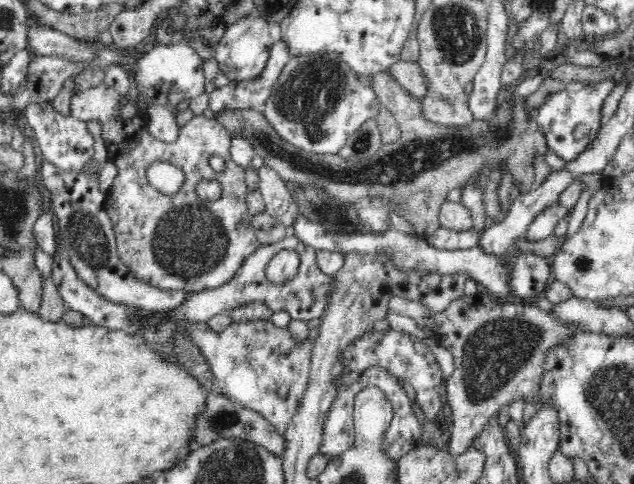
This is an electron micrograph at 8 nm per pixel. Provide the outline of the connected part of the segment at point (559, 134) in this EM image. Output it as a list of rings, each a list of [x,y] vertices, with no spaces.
[[[605,78],[590,84],[570,86],[546,102],[538,112],[537,123],[548,137],[551,152],[567,163],[573,163],[594,146],[605,128],[604,108],[610,94],[614,92],[615,84],[613,79]]]

